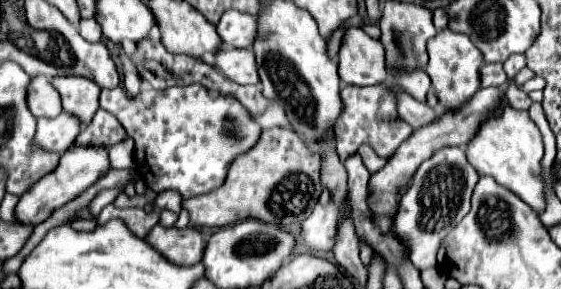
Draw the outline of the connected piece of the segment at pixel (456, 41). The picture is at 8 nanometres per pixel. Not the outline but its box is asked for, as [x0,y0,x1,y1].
[426,29,484,111]

